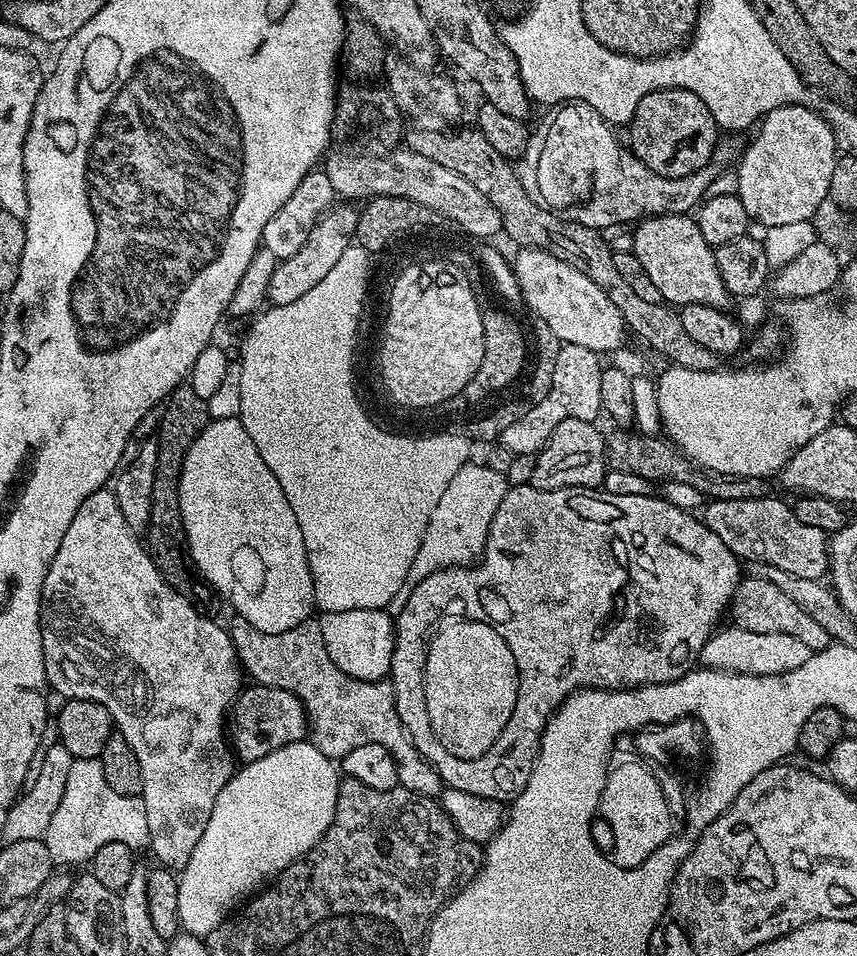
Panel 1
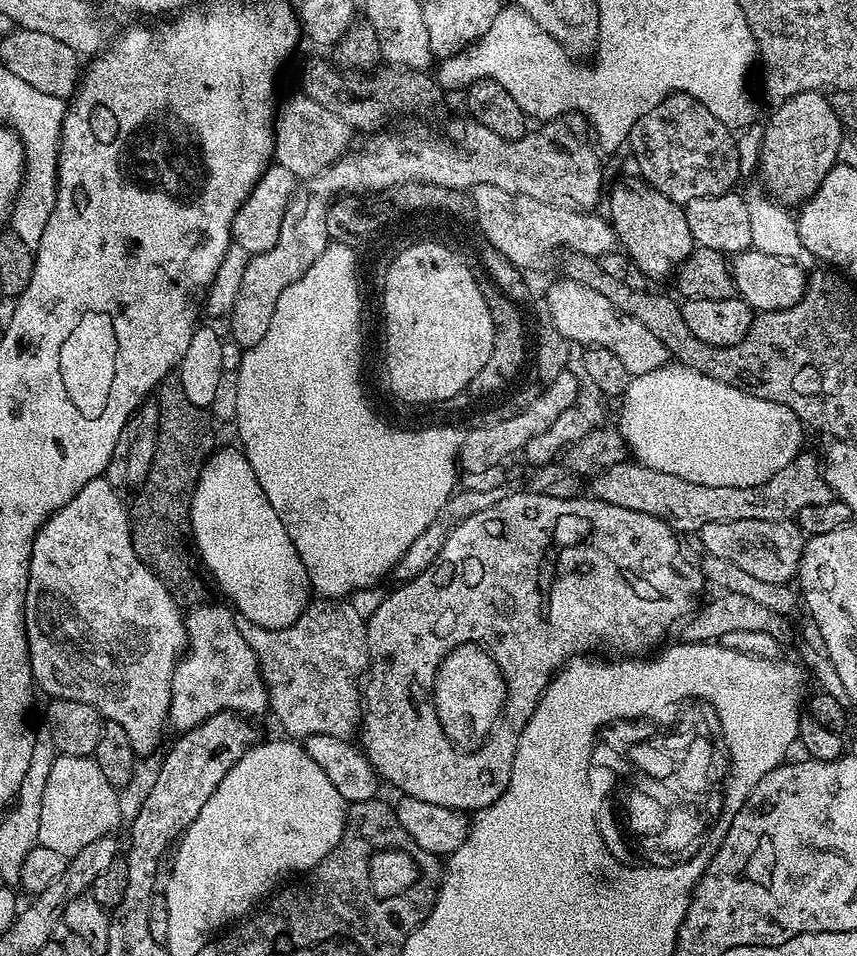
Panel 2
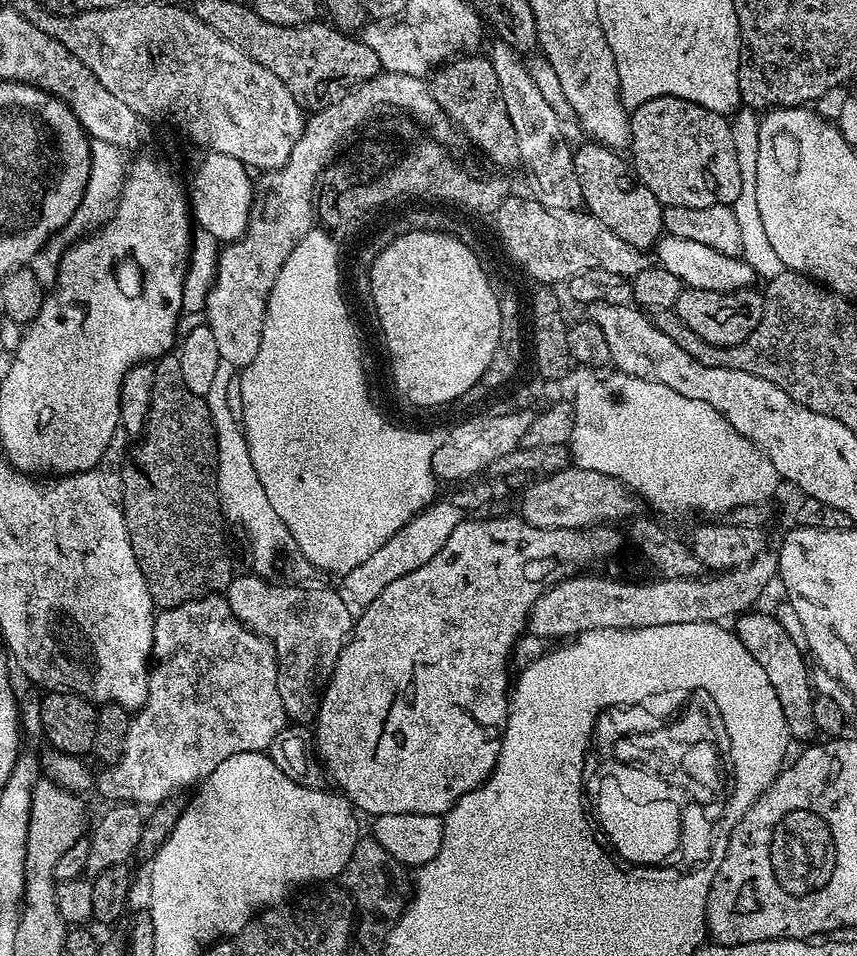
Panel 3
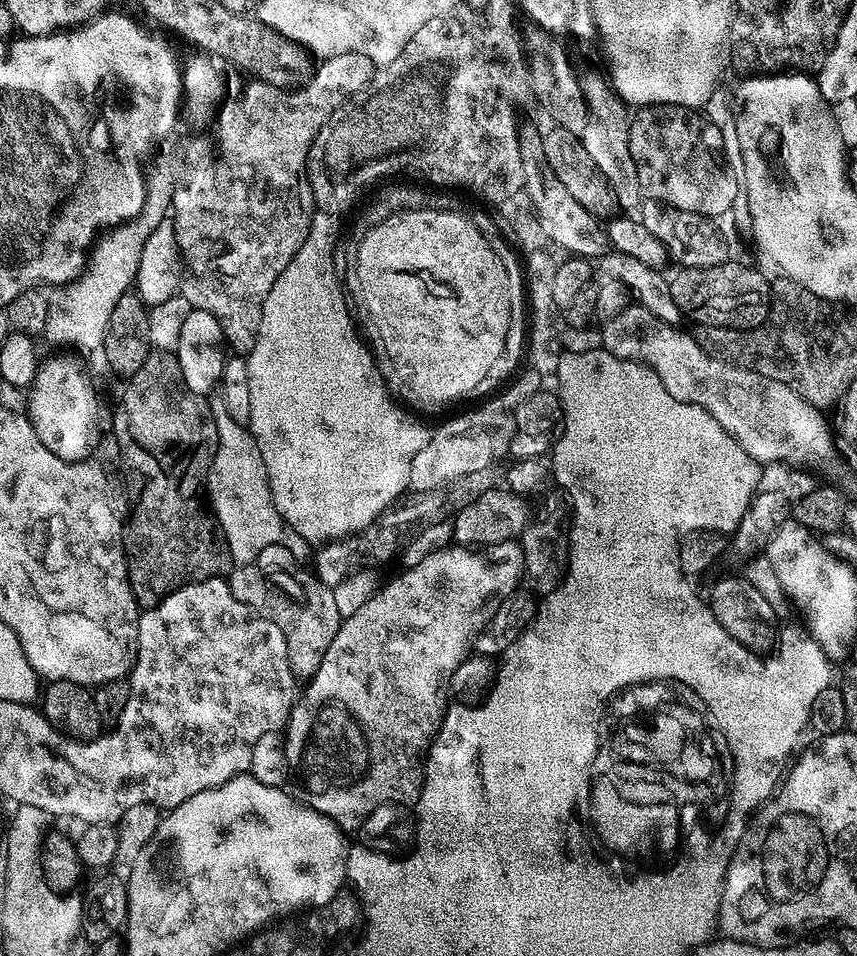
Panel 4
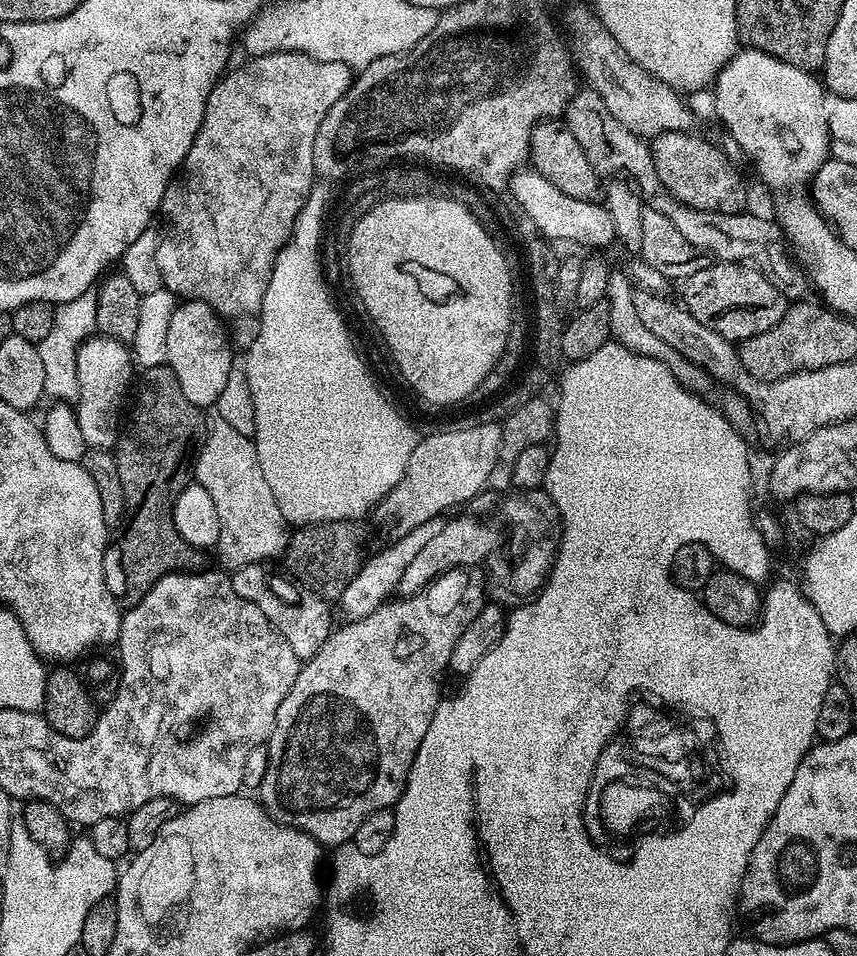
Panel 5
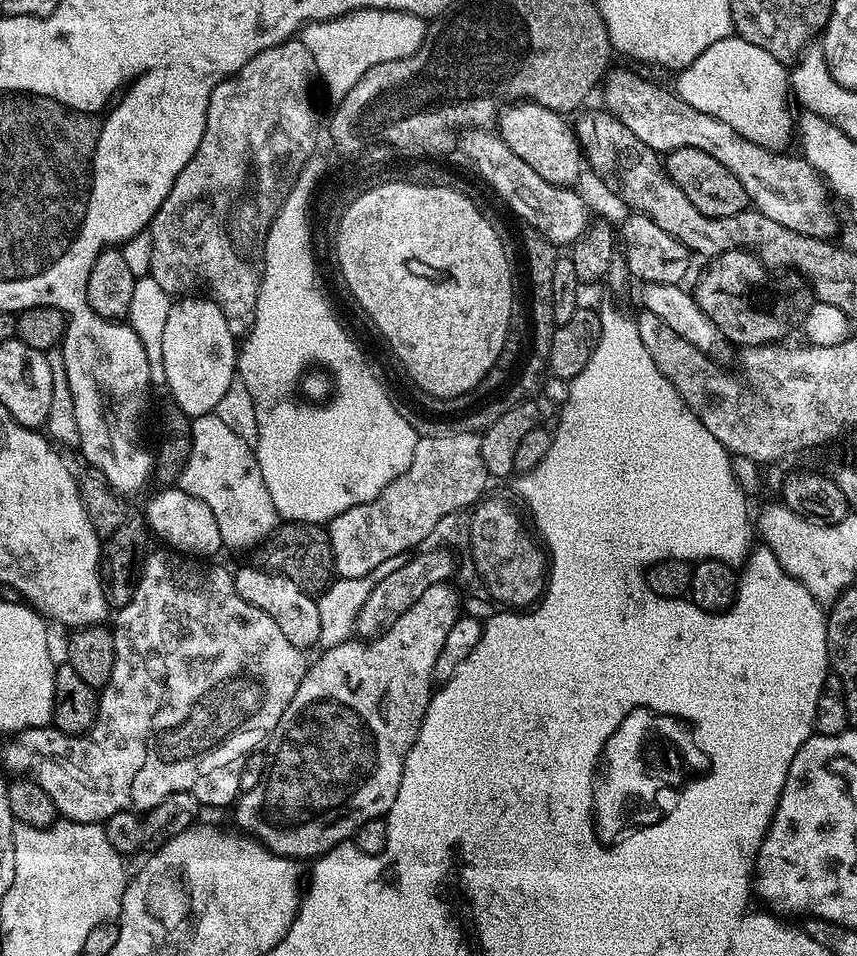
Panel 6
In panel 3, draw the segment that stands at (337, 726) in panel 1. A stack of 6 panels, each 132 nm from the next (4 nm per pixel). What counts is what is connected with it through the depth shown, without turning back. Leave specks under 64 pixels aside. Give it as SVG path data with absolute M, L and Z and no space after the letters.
M233 575L230 586L222 595L232 613L250 631L266 637L274 646L278 694L282 694L282 706L289 721L311 721L318 707L318 686L331 676L338 654L342 654L345 642L351 637L354 615L346 608L335 587L271 584L263 575L251 575Z

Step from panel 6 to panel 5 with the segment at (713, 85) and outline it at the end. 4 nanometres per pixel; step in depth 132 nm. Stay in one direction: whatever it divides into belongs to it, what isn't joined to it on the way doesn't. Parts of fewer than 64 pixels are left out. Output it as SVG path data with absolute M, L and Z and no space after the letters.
M745 47L737 51L716 75L714 95L719 123L724 123L733 142L752 159L752 164L766 187L773 188L776 192L788 192L799 184L807 185L812 175L829 159L830 137L826 118L822 114L826 90L813 73L798 66L790 66L768 52Z

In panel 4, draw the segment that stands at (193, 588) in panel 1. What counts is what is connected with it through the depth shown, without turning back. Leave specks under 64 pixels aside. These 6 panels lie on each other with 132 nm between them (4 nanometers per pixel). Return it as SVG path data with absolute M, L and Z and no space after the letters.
M166 350L152 351L146 358L146 362L142 362L142 370L138 370L138 374L127 377L125 384L128 385L125 386L124 393L121 394L120 401L116 404L116 413L112 416L112 432L116 435L116 444L120 447L120 456L124 459L124 468L128 471L129 482L144 485L141 486L140 497L133 502L132 513L129 514L128 520L126 516L126 523L122 528L124 533L124 554L128 558L128 581L137 604L140 605L141 609L157 608L165 598L177 592L179 588L185 588L188 584L197 584L198 582L219 580L227 577L234 567L230 546L226 542L223 532L220 531L211 511L209 511L205 501L202 499L202 489L208 479L210 466L214 462L214 454L218 450L218 426L214 422L214 414L212 413L209 397L205 394L194 394L194 390L190 390L190 386L186 386L186 382L182 378L182 366L178 362L175 352L167 352Z

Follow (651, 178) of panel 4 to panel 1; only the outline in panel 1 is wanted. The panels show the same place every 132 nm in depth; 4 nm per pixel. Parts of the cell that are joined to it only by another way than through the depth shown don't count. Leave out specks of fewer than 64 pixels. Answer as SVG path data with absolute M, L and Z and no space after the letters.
M659 88L657 92L646 94L646 98L642 98L642 102L638 102L638 110L630 121L631 128L632 144L630 143L630 151L642 163L650 166L650 170L654 170L654 174L666 178L682 178L709 167L713 163L712 151L716 148L718 129L706 102L702 102L702 98L698 98L698 94L694 94L690 90Z

